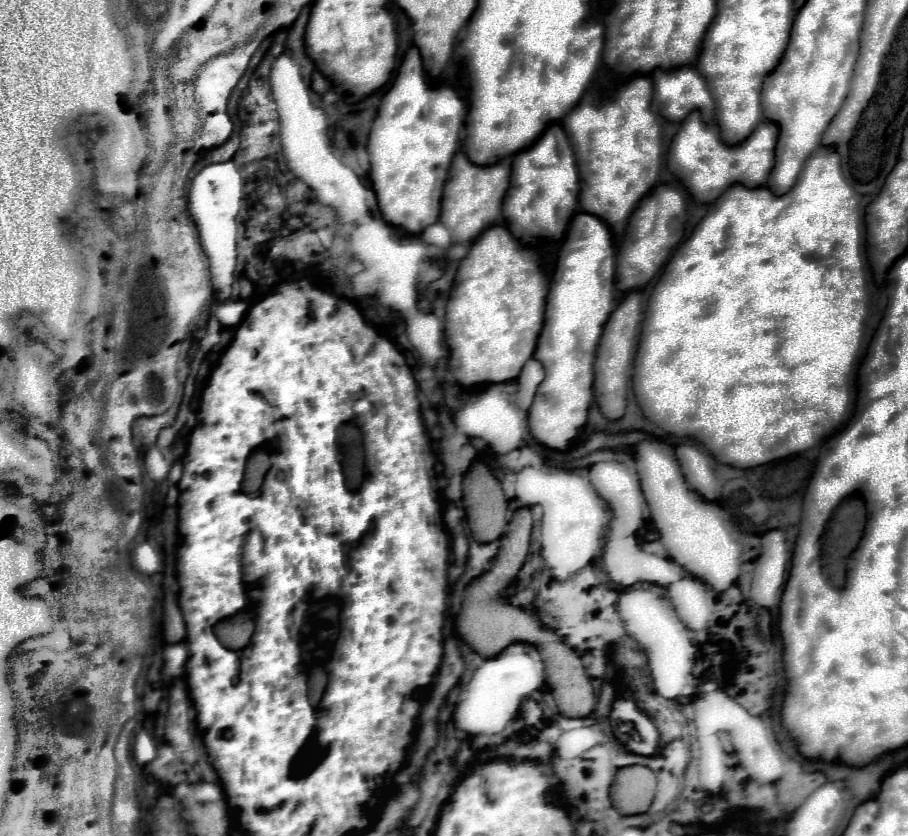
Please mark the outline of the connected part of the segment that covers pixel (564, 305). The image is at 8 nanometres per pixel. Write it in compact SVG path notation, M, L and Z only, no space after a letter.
M578 213L558 251L546 301L544 329L534 353L534 359L544 365L546 377L538 385L534 403L528 409L528 423L532 437L550 449L566 451L570 441L586 425L592 403L594 353L602 329L616 307L614 259L614 239L604 221L588 213Z

